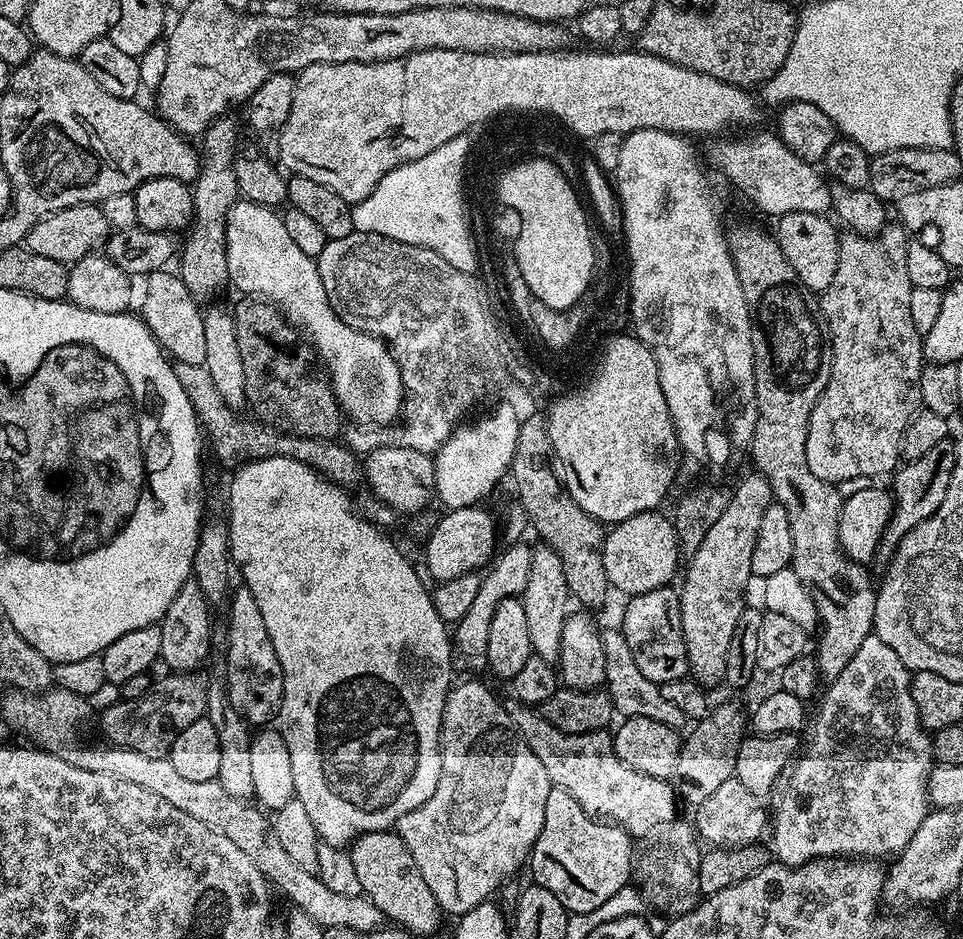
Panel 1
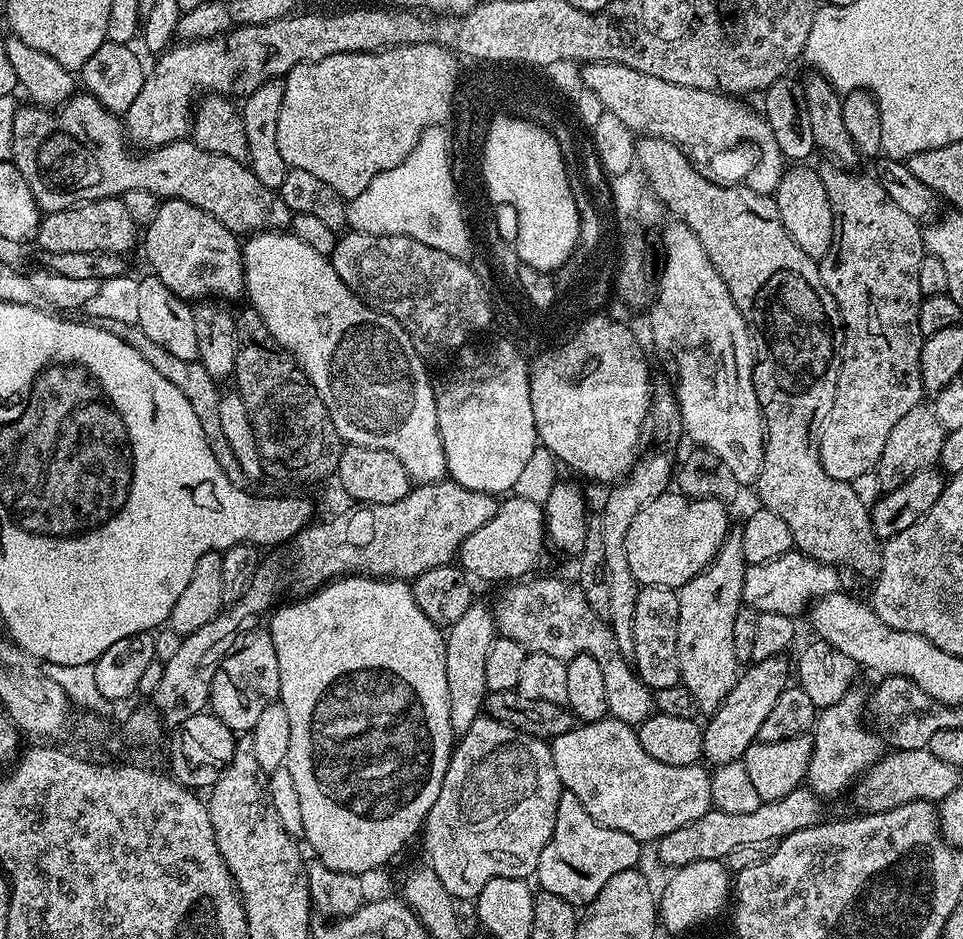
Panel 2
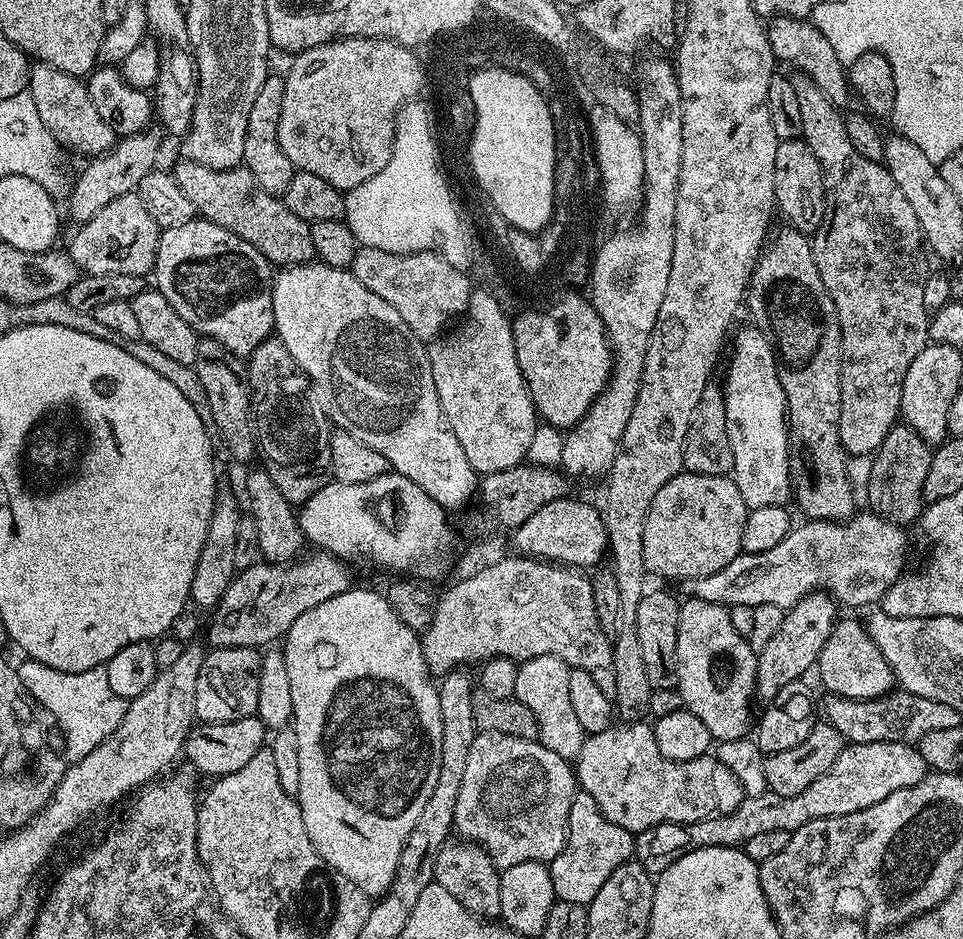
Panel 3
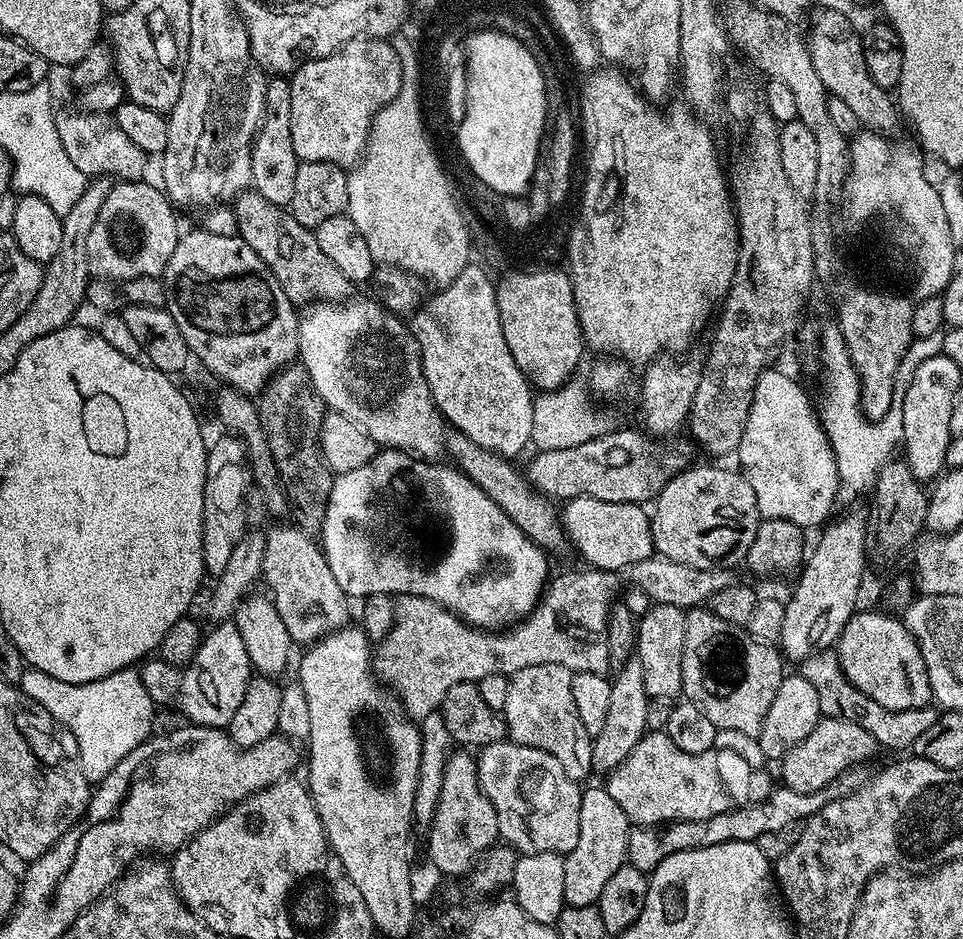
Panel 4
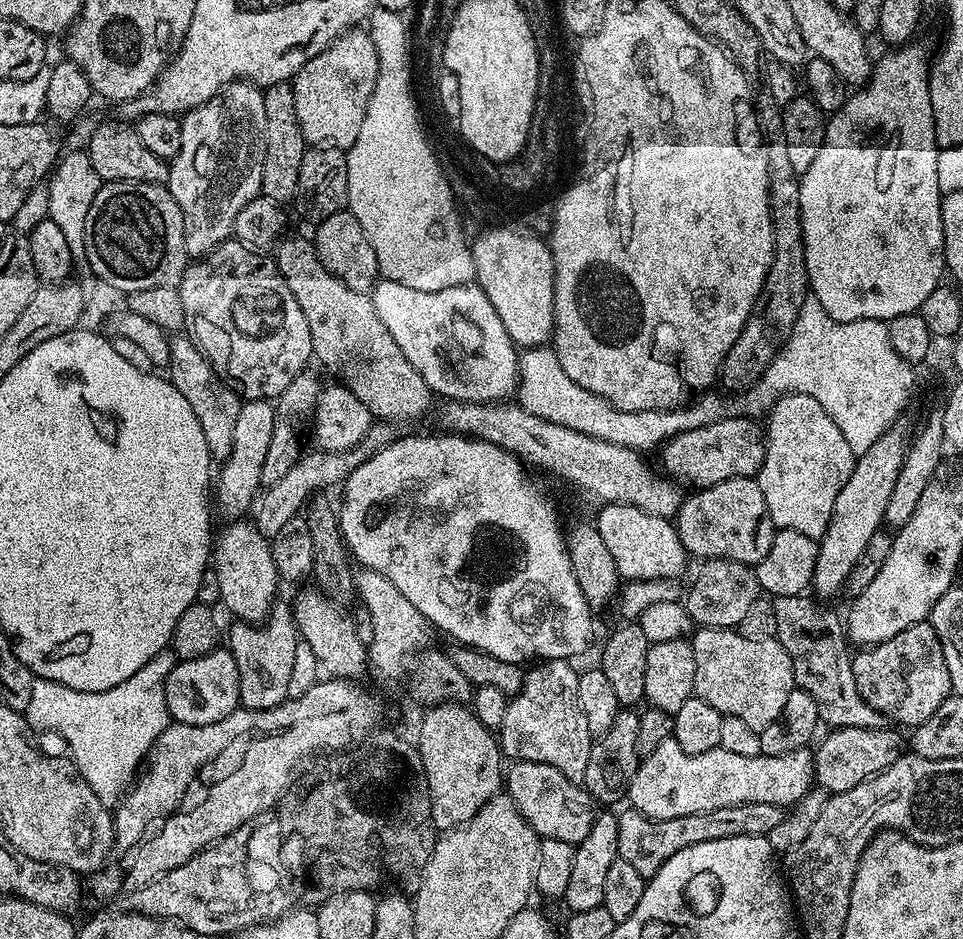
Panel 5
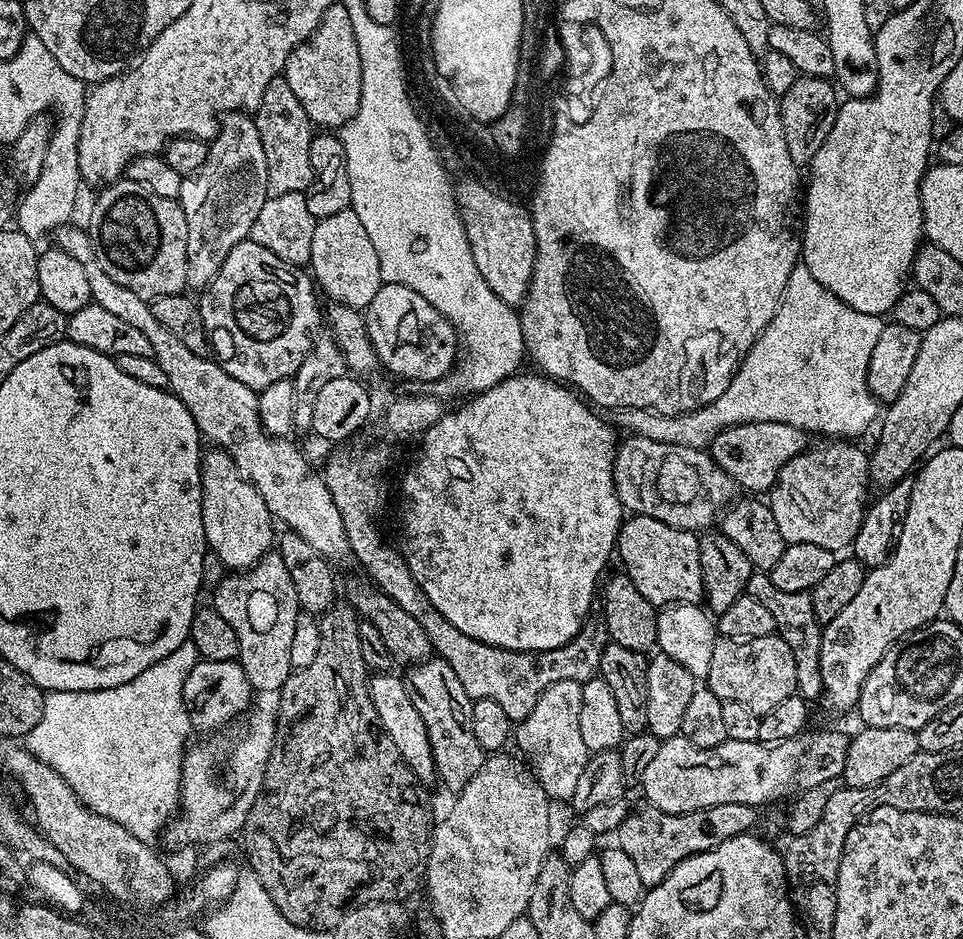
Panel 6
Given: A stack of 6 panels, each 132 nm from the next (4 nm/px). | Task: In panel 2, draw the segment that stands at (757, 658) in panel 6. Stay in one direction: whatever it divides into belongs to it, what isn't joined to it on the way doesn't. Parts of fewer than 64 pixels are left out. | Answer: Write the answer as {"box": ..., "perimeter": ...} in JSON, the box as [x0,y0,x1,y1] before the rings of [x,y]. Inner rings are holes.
{"box":[678,531,745,714],"perimeter":[[[729,531],[712,563],[678,590],[680,679],[686,690],[694,694],[696,707],[704,714],[716,711],[726,694],[734,690],[742,671],[742,661],[734,654],[734,614],[742,607],[745,567],[740,533]]]}

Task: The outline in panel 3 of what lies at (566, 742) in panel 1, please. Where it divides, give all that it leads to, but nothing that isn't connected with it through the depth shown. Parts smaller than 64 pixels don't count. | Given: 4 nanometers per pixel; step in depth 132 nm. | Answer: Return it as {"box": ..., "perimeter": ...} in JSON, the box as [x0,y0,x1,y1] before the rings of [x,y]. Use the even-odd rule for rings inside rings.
{"box":[574,722,745,834],"perimeter":[[[624,722],[602,730],[602,734],[588,736],[582,750],[574,761],[574,771],[579,787],[594,802],[598,802],[598,810],[614,822],[614,826],[622,826],[633,834],[653,828],[659,824],[689,824],[698,822],[707,816],[734,810],[744,799],[745,794],[738,778],[718,762],[715,755],[699,756],[690,762],[674,762],[666,758],[658,750],[658,742],[654,738],[654,727],[651,723]]]}

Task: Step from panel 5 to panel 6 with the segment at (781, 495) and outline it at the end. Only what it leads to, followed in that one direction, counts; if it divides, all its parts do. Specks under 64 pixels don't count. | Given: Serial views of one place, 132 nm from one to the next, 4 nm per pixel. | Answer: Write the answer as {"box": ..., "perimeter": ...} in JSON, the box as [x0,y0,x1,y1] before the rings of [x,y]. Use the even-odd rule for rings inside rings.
{"box":[770,442,869,554],"perimeter":[[[828,442],[821,448],[809,447],[797,454],[793,460],[782,466],[779,477],[770,489],[770,507],[774,514],[774,522],[778,522],[778,530],[782,534],[785,545],[810,542],[814,546],[822,546],[837,554],[851,549],[852,540],[864,521],[866,501],[869,499],[868,458],[869,453],[855,448],[852,442]]]}

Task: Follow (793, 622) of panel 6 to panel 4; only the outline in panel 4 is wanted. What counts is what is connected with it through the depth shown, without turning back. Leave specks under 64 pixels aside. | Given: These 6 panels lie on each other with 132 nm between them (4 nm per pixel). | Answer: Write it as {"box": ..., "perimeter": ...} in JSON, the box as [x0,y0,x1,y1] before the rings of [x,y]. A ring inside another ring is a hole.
{"box":[798,651,938,752],"perimeter":[[[835,651],[816,652],[810,658],[799,661],[798,675],[806,678],[810,686],[818,693],[818,706],[824,716],[842,718],[846,722],[855,722],[870,734],[874,734],[877,745],[881,749],[889,748],[892,752],[911,749],[914,742],[925,730],[934,726],[938,712],[935,707],[915,708],[914,710],[886,710],[886,706],[878,706],[874,698],[866,698],[862,690],[853,686],[840,665],[839,655]]]}

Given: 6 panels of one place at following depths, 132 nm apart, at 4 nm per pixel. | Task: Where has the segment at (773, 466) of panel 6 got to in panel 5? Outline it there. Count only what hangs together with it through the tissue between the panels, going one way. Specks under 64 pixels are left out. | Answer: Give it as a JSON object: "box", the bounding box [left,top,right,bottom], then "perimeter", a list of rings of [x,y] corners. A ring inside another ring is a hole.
{"box":[663,415,765,488],"perimeter":[[[725,415],[724,419],[702,426],[698,430],[688,430],[674,438],[665,440],[663,471],[669,477],[685,485],[696,484],[700,488],[709,488],[723,480],[755,477],[764,461],[765,433],[755,419],[747,416]]]}

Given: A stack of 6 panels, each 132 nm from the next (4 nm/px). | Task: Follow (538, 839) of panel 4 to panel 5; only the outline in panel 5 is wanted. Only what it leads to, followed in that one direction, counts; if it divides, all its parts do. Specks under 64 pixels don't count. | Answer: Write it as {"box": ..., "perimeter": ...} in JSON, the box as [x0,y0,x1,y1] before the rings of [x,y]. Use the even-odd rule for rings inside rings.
{"box":[506,760,598,845],"perimeter":[[[518,760],[511,767],[506,772],[507,795],[512,797],[516,809],[522,818],[526,818],[537,836],[577,845],[582,842],[582,838],[586,838],[586,834],[590,834],[590,826],[594,826],[598,808],[584,787],[570,782],[566,774],[554,766]]]}

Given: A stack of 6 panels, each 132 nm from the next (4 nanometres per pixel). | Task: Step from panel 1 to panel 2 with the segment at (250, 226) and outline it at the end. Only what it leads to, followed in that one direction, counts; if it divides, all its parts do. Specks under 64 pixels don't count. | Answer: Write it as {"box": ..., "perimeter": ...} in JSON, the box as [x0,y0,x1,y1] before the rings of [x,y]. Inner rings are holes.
{"box":[243,231,448,484],"perimeter":[[[291,231],[258,232],[247,240],[243,245],[247,299],[252,299],[251,307],[266,322],[277,345],[295,356],[315,386],[341,441],[394,454],[416,484],[435,484],[445,479],[448,463],[438,430],[434,380],[428,377],[425,357],[414,346],[408,331],[390,314],[378,311],[351,292],[346,282],[338,278],[331,259],[306,246]]]}

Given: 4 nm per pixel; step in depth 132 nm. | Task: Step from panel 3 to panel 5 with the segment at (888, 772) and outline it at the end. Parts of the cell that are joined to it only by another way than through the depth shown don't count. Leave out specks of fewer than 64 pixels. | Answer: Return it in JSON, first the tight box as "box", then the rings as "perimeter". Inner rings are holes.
{"box":[618,802,786,878],"perimeter":[[[746,802],[738,806],[722,806],[722,810],[710,810],[706,814],[686,814],[686,818],[652,820],[635,810],[620,812],[618,816],[618,856],[630,862],[638,874],[651,878],[674,854],[684,852],[686,846],[698,846],[698,842],[714,842],[718,838],[742,838],[766,836],[786,815],[783,807],[770,802]]]}

